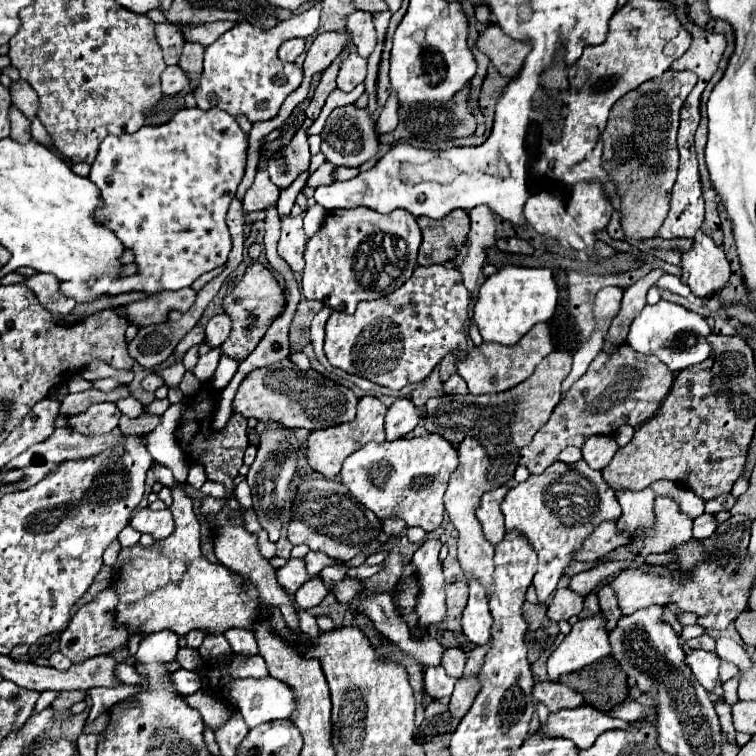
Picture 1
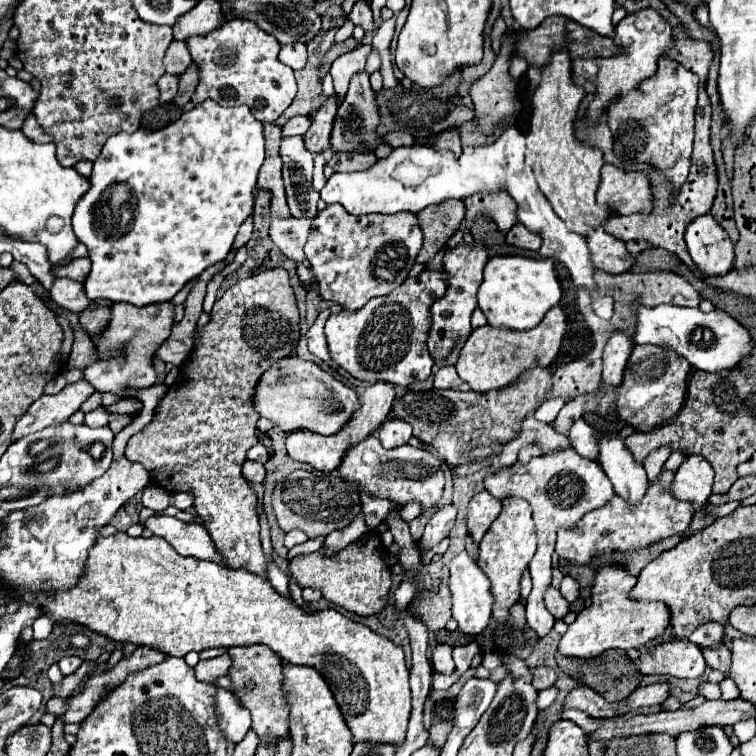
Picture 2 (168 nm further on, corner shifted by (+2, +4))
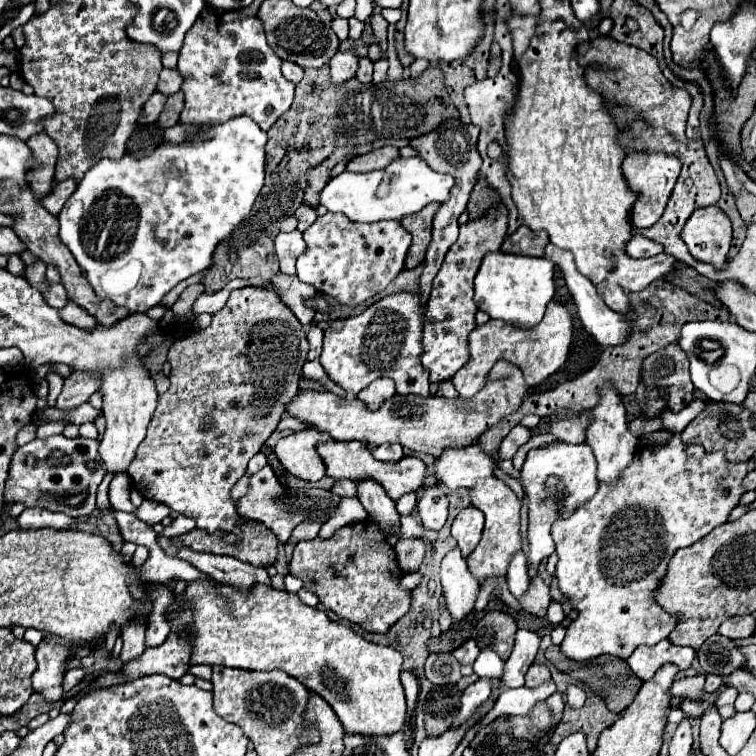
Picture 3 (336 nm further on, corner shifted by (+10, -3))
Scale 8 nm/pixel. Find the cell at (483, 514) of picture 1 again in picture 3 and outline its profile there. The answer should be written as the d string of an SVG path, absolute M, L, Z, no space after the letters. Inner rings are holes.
M466 507L456 515L452 523L452 537L458 541L458 547L462 549L464 557L468 557L478 545L482 527L484 527L484 515L476 507Z

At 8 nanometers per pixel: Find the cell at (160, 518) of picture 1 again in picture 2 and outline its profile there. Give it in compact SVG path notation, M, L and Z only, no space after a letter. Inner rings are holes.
M152 516L146 522L146 528L156 536L164 538L180 556L194 556L198 560L216 560L216 564L224 564L222 556L212 542L210 534L202 524L186 524L178 518L170 516Z

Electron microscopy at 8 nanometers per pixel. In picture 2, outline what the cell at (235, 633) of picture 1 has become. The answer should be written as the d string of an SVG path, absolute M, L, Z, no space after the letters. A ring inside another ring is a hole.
M264 646L252 648L230 648L228 656L232 658L232 666L228 670L228 678L232 682L232 694L236 700L252 714L252 730L258 734L262 744L276 744L278 740L290 736L288 720L290 706L288 694L282 688L282 660L272 650Z

